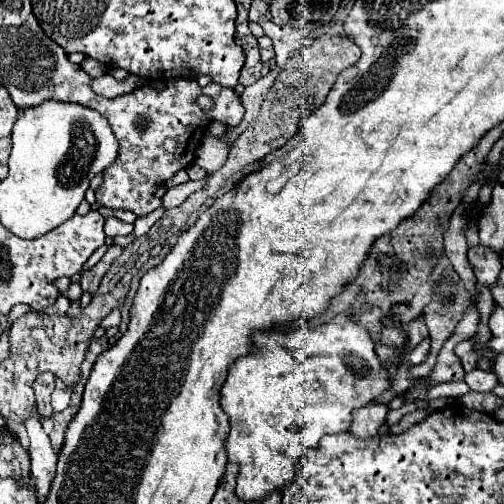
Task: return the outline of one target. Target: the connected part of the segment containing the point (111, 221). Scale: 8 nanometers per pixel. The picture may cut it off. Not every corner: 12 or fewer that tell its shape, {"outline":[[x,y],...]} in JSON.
{"outline":[[114,217],[105,221],[104,230],[110,237],[132,233],[132,225]]}

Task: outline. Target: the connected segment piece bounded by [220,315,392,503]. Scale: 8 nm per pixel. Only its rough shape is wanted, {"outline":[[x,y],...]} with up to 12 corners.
{"outline":[[338,315],[252,335],[228,371],[236,497],[292,483],[392,389]]}

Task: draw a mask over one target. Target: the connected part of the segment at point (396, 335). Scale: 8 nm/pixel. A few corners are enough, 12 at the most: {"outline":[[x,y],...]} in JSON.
{"outline":[[384,327],[380,341],[402,347],[406,333],[396,327]]}

